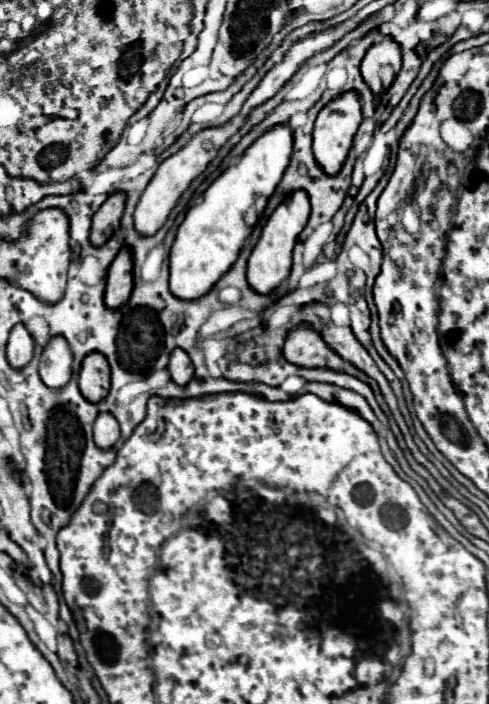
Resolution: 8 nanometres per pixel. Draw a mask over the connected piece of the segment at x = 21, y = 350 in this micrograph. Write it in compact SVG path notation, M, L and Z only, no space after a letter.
M15 325L11 329L9 341L7 341L7 361L15 369L23 369L33 359L33 337L23 325Z

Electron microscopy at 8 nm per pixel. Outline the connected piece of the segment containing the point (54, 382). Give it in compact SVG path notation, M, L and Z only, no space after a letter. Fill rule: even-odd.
M53 337L39 361L39 375L43 383L51 389L63 389L71 379L73 355L63 337Z

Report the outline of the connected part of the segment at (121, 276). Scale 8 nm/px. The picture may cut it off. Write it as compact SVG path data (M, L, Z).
M121 249L115 261L107 269L107 287L105 287L105 305L107 309L119 309L127 303L133 291L133 265L127 249Z

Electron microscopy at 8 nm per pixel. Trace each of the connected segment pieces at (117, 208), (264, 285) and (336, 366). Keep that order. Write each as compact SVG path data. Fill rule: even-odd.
M123 193L109 195L109 199L99 207L99 211L93 215L91 235L89 235L89 241L93 247L105 245L105 241L113 235L113 229L119 227L123 207L125 207L125 195Z
M295 191L291 193L269 217L269 221L263 227L263 233L249 257L249 267L247 267L247 283L249 287L259 293L259 295L269 295L273 289L277 289L281 285L281 281L285 281L289 277L291 271L291 253L293 247L297 243L299 233L303 231L303 227L307 225L311 207L309 207L309 199L305 191Z
M299 325L295 329L289 331L287 341L283 345L283 357L289 363L295 363L297 367L327 367L331 371L339 371L339 373L347 373L353 375L357 379L361 379L363 383L367 383L377 399L383 399L379 393L379 387L373 379L369 379L365 373L361 373L359 369L355 369L351 363L343 361L337 353L333 353L321 339L321 335L317 331L313 331L307 325Z

